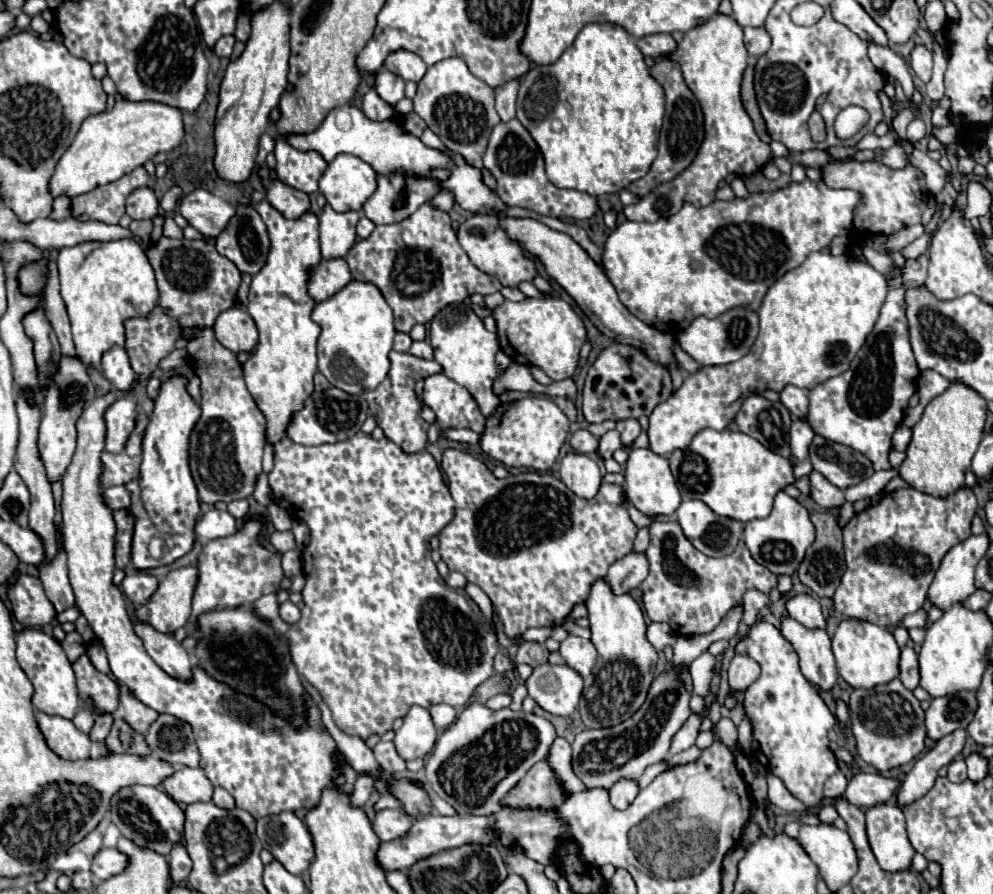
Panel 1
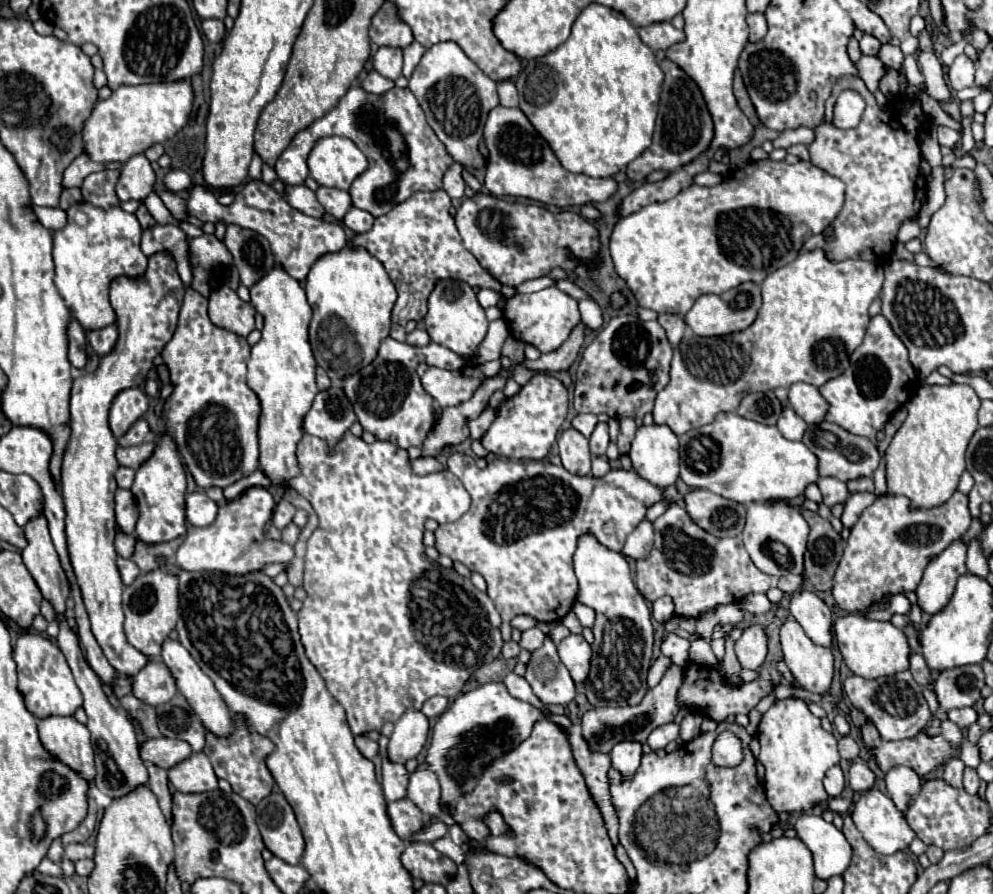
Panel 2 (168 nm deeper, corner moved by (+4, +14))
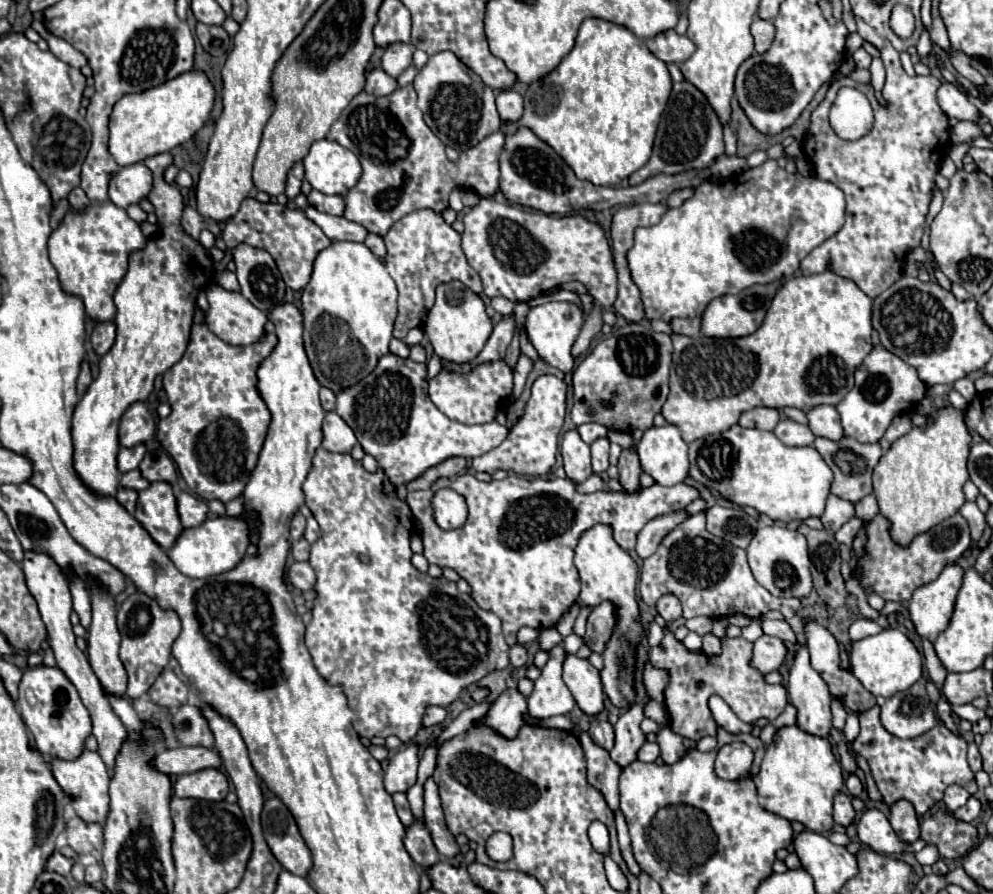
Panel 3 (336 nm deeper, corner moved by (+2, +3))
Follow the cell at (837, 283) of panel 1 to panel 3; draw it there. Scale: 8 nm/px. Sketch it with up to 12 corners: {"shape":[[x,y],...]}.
{"shape":[[790,277],[756,333],[672,333],[662,407],[686,443],[754,407],[838,405],[872,299]]}

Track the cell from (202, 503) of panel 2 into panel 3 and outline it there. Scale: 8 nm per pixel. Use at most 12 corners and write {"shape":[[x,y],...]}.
{"shape":[[190,493],[176,495],[184,527],[200,525],[208,505]]}

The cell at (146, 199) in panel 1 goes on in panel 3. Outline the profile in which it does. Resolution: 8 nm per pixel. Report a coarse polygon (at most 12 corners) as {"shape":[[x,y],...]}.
{"shape":[[144,163],[126,165],[110,177],[108,197],[126,209],[152,189]]}

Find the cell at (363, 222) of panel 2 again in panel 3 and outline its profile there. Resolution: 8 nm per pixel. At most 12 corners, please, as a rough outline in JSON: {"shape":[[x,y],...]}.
{"shape":[[370,233],[364,245],[376,257],[386,257],[386,245],[380,235]]}

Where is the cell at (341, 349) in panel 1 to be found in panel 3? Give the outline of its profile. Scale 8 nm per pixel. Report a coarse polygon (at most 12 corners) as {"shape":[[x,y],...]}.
{"shape":[[364,243],[318,253],[306,355],[340,393],[388,353],[396,283]]}

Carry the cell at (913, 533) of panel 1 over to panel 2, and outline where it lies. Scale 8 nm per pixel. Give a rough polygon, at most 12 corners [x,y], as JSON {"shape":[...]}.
{"shape":[[960,490],[930,510],[878,496],[850,528],[846,612],[916,590],[970,526]]}

